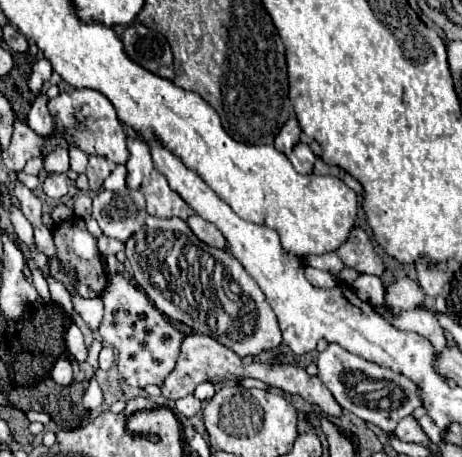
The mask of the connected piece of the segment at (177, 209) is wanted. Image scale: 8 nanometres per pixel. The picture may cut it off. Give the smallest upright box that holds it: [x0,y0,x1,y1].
[126,136,194,220]

